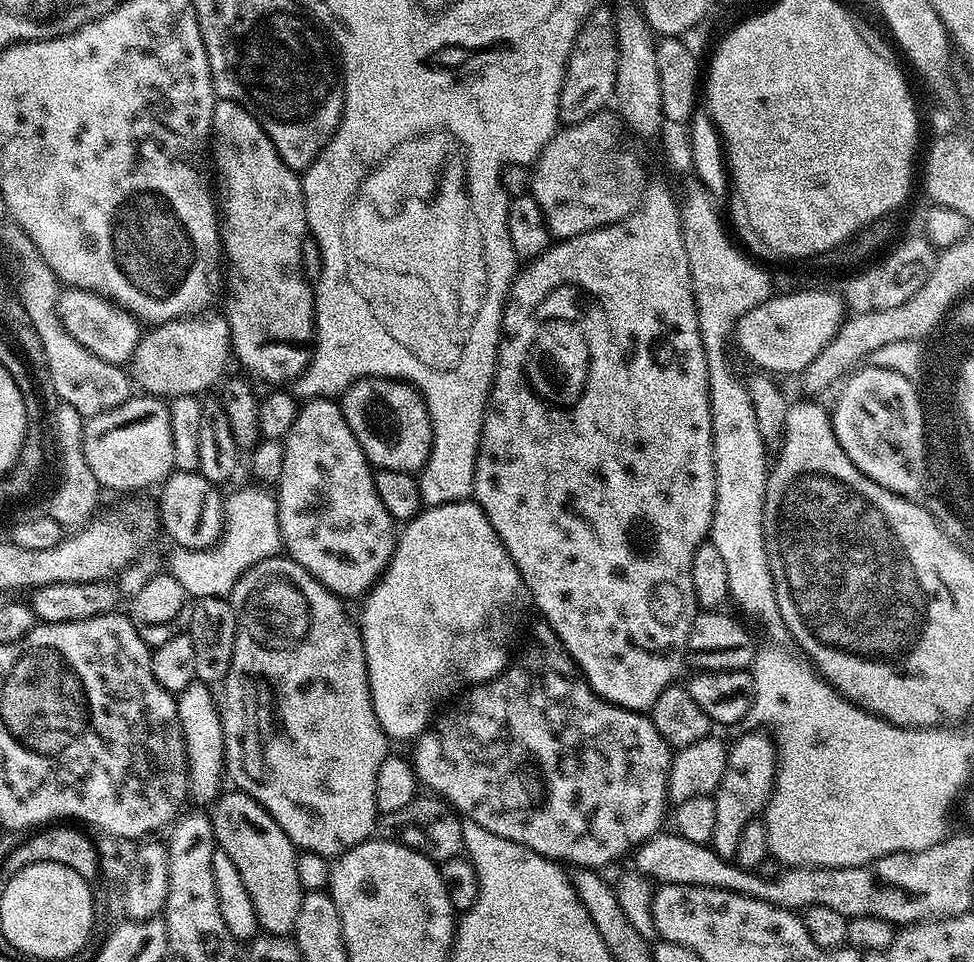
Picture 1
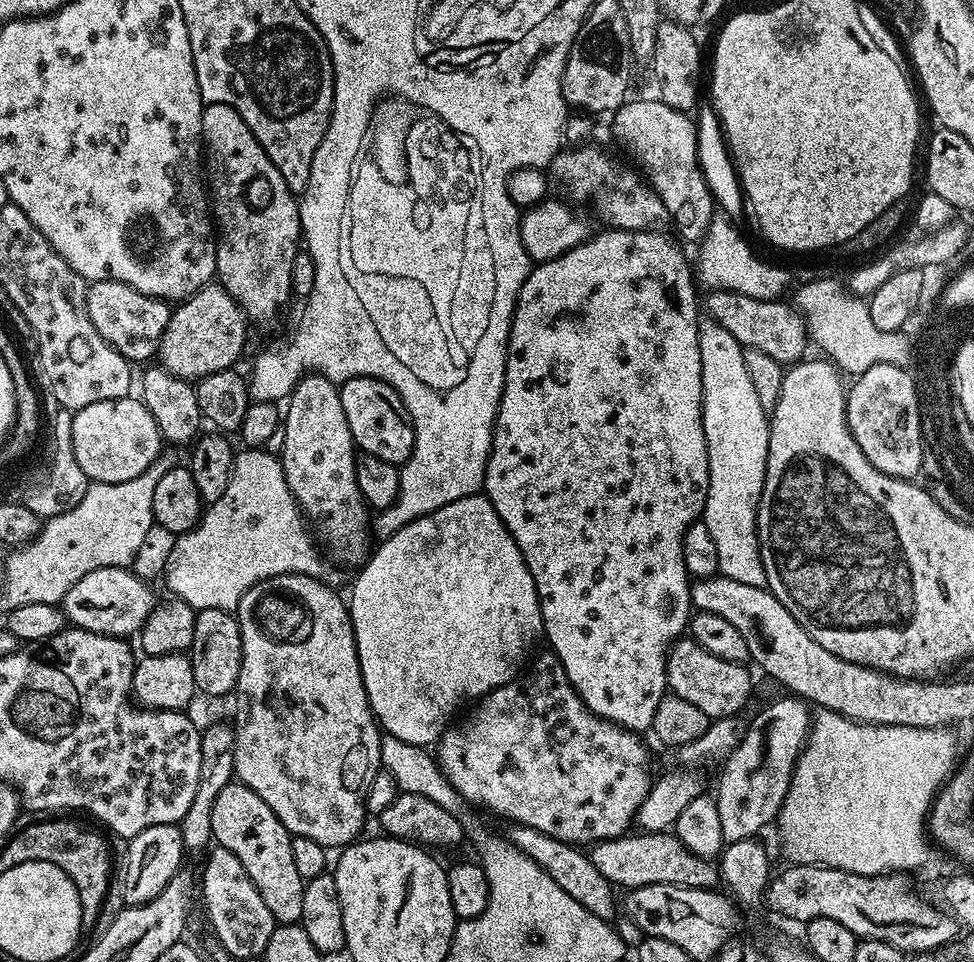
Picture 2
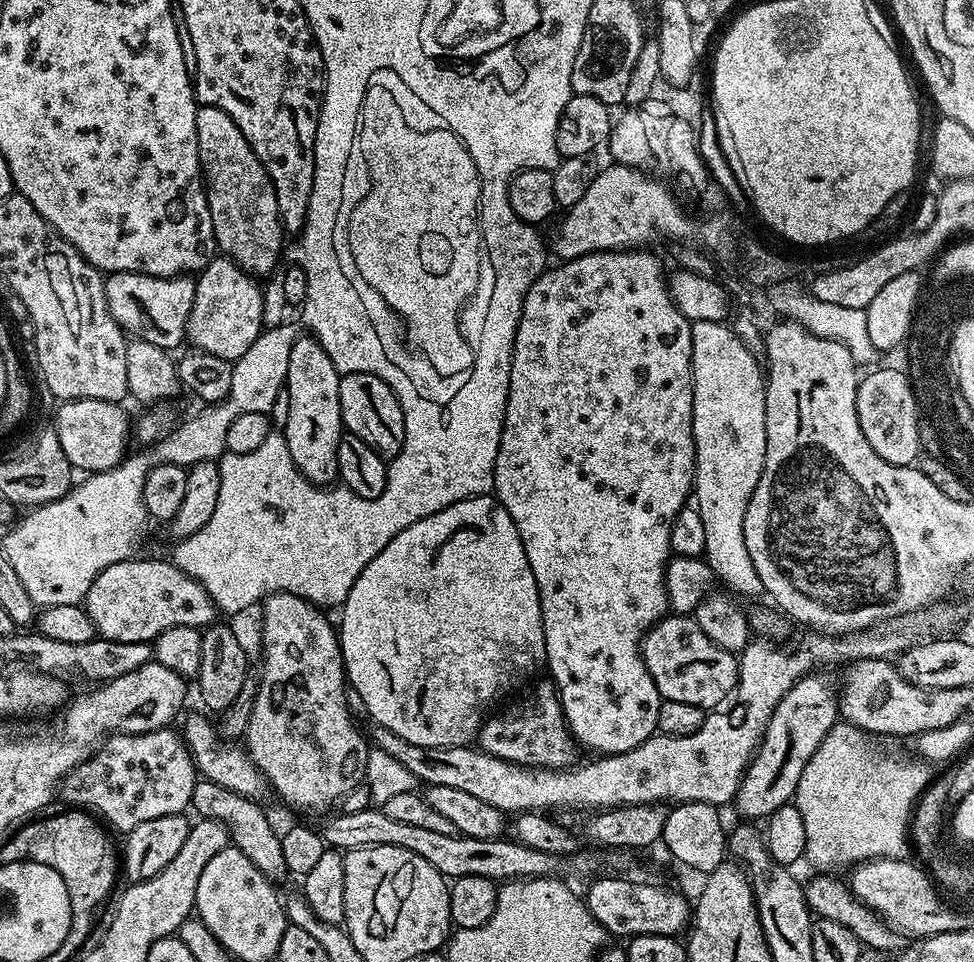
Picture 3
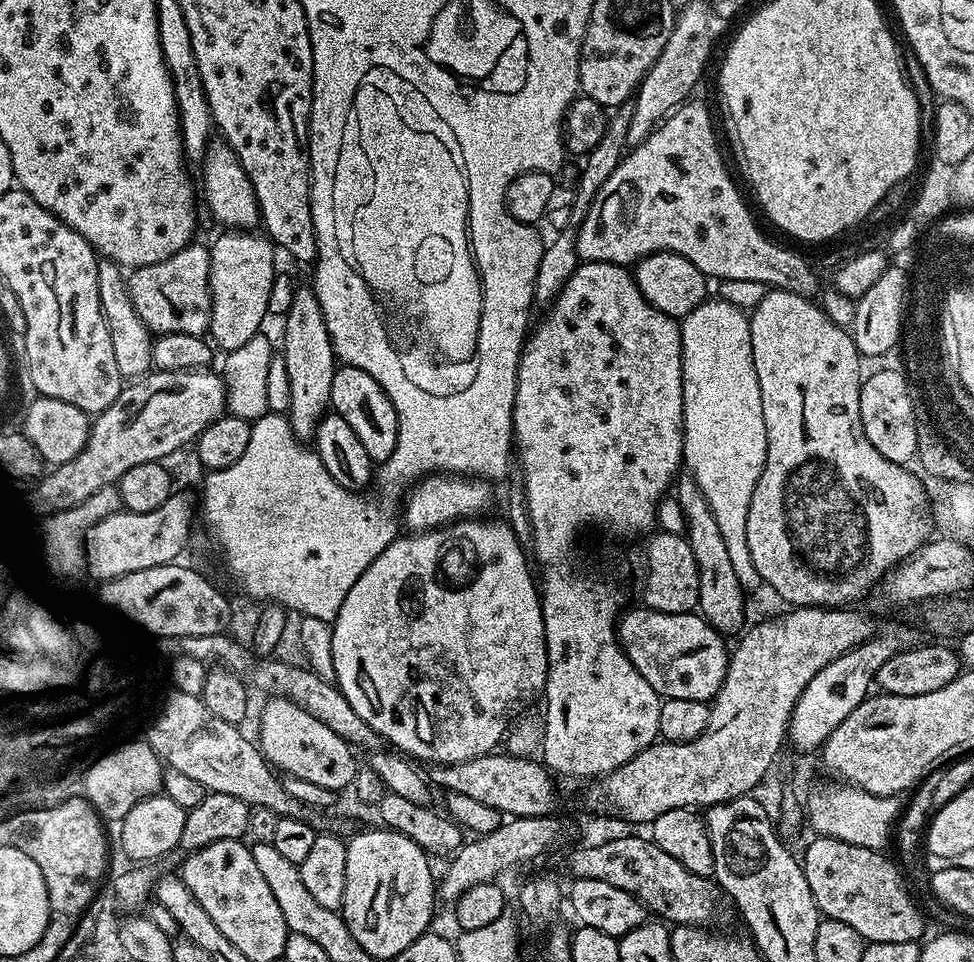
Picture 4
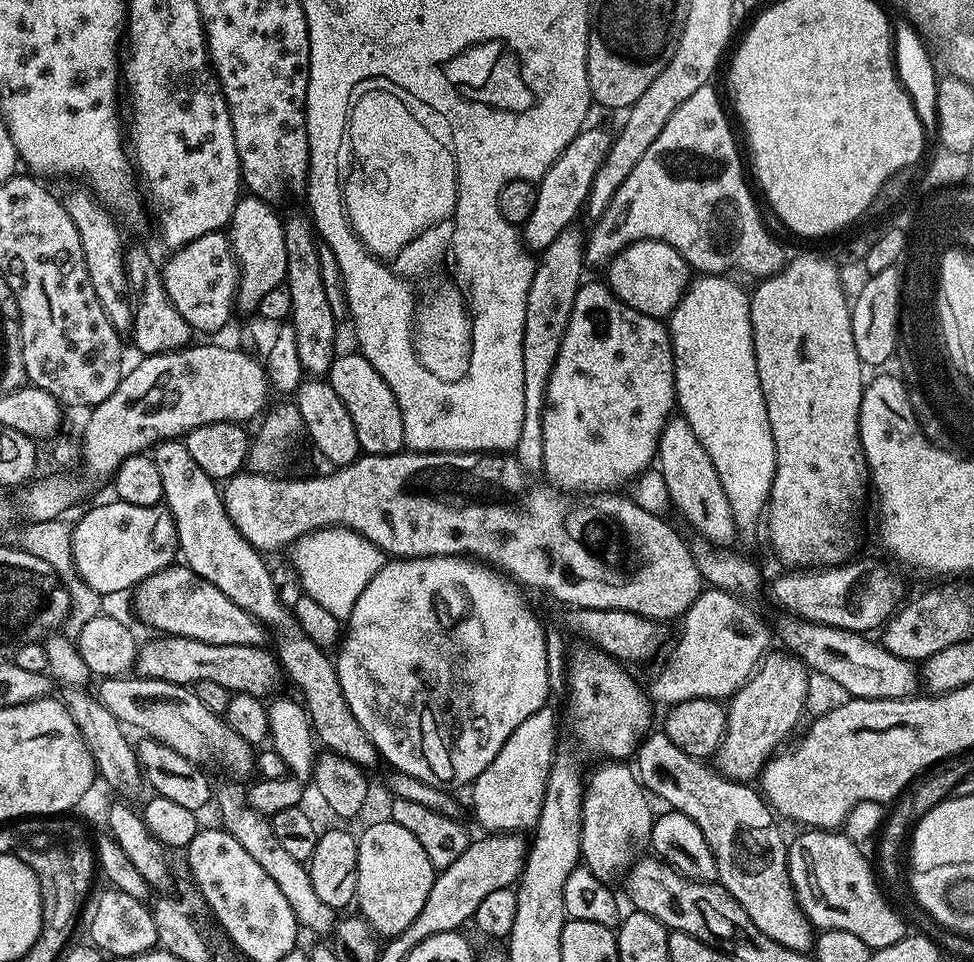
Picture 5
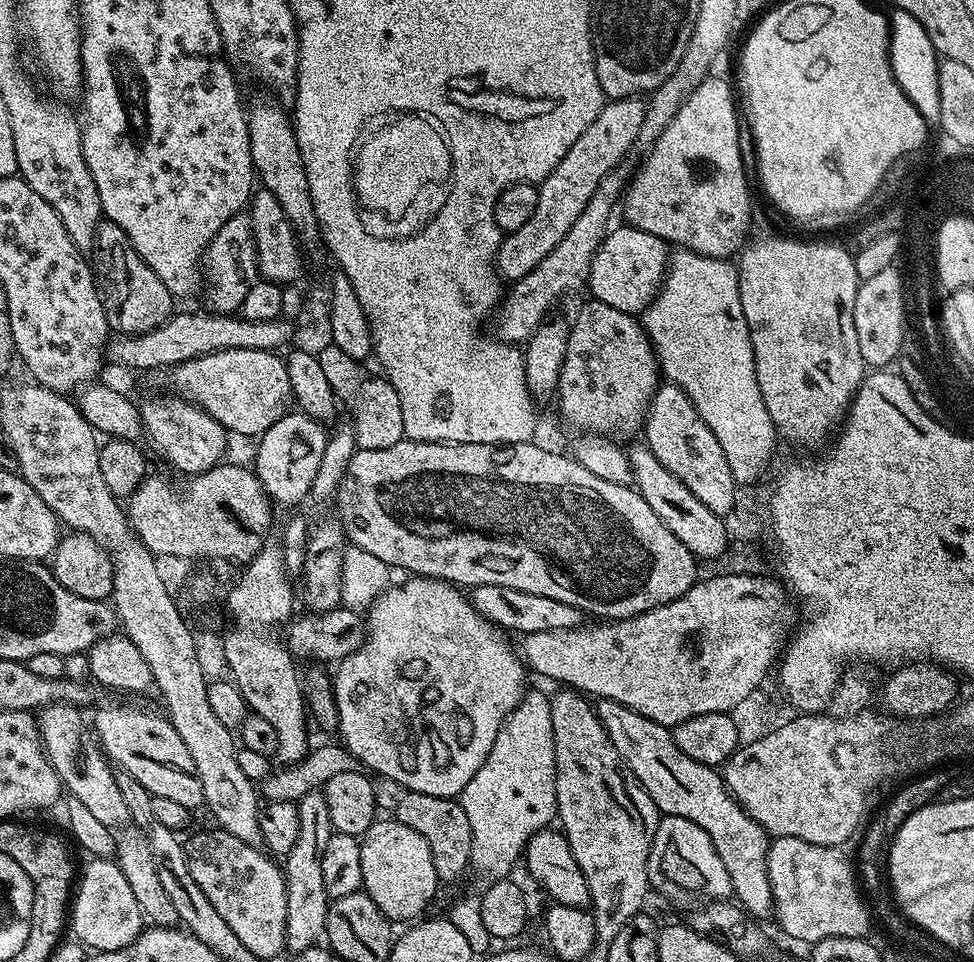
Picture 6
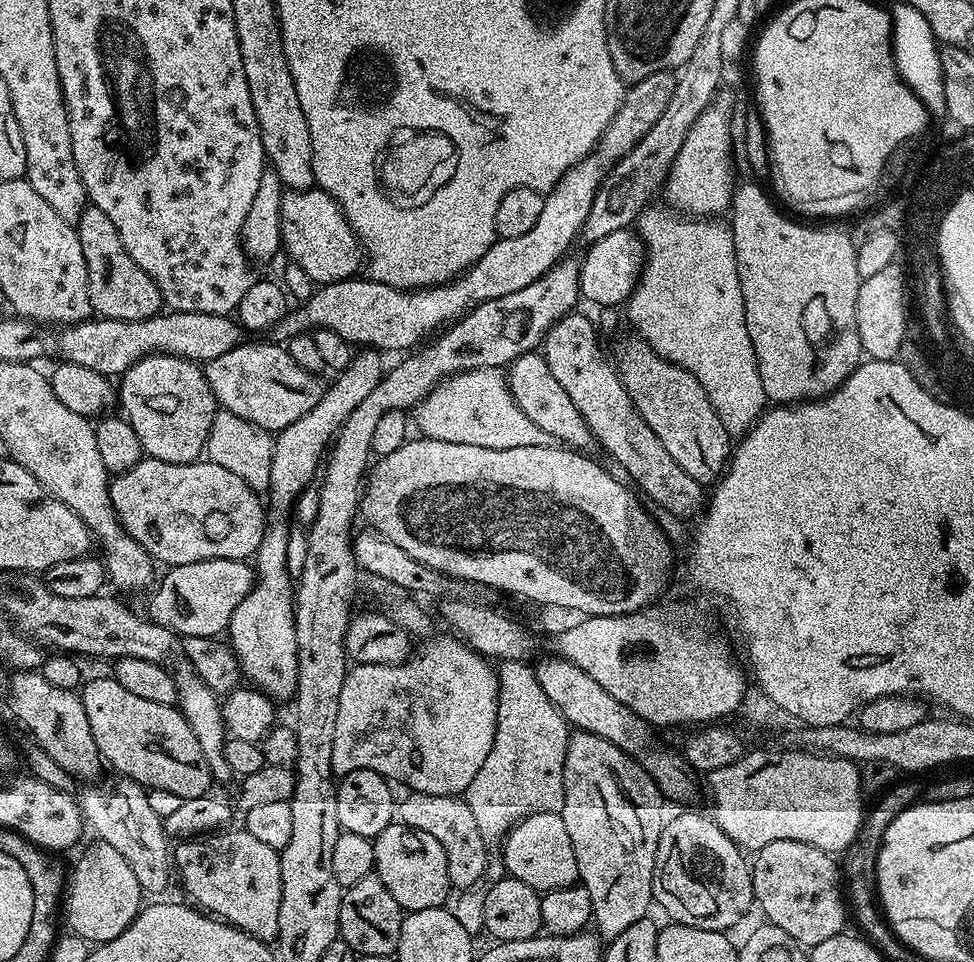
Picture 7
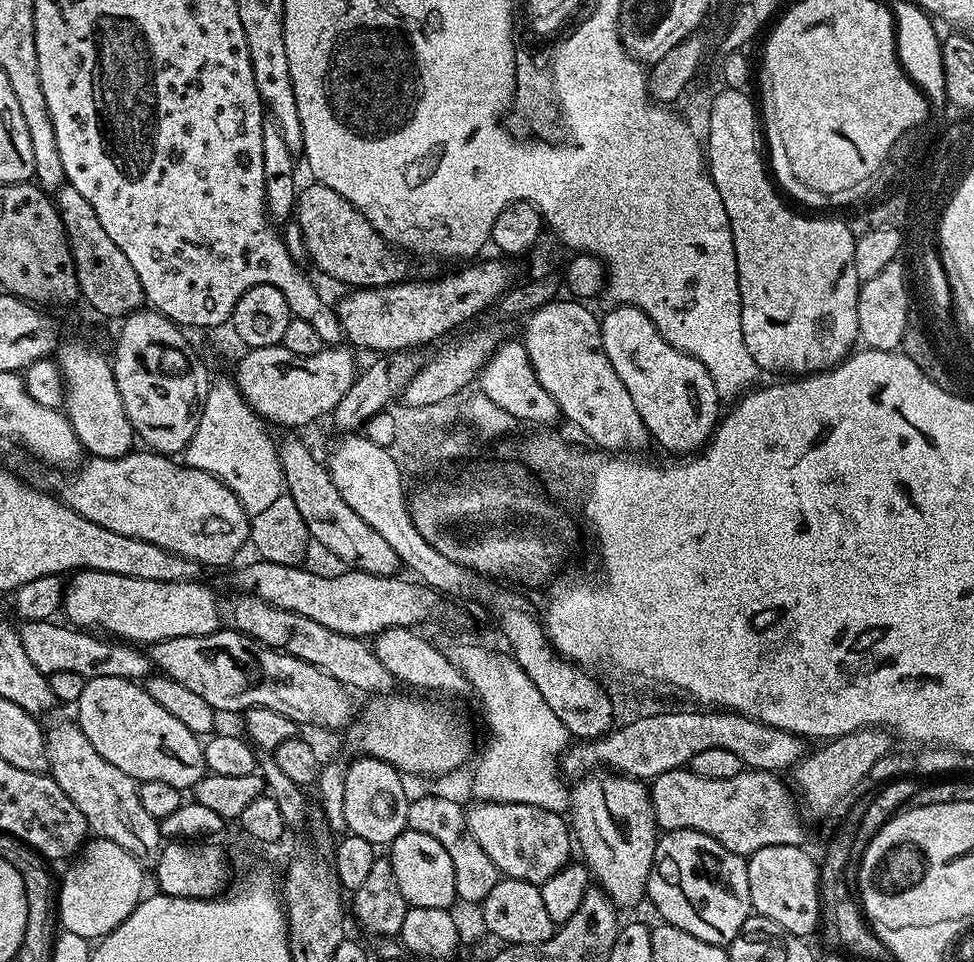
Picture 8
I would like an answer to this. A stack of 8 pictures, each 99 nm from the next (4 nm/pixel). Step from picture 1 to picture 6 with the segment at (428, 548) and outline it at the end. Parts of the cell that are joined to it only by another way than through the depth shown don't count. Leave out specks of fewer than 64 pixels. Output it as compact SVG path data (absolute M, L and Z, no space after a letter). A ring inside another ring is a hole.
M412 576L405 584L389 587L372 601L366 612L366 628L368 624L368 641L357 647L339 661L340 669L334 672L334 691L336 693L336 708L338 719L338 733L342 744L348 752L365 769L373 773L381 772L381 777L400 783L411 792L434 794L435 796L459 797L463 792L466 782L474 778L478 766L486 762L486 754L494 746L494 738L498 738L498 730L504 725L508 716L520 705L526 693L524 686L524 672L526 664L523 659L512 649L512 644L507 640L505 633L496 624L483 616L476 605L467 595L464 596L457 585L436 579L433 576Z

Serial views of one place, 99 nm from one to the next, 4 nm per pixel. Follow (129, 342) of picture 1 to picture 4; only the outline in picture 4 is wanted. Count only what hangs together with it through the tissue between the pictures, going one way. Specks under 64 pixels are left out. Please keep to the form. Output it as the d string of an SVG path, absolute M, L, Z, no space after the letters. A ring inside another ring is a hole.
M193 242L162 262L133 268L127 273L130 300L149 332L185 332L191 336L204 336L208 332L212 313L210 256L211 251L205 245L203 248L199 242Z

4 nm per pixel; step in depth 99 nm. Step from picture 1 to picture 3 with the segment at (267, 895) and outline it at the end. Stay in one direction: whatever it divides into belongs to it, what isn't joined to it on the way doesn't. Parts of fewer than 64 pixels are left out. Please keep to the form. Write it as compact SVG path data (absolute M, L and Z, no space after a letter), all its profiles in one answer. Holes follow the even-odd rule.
M203 778L197 779L192 795L191 811L196 811L197 817L206 820L218 820L228 831L228 839L258 870L272 882L279 882L283 876L289 875L286 858L282 858L281 833L272 829L268 816L263 812L261 805L255 800L246 798L234 790L226 790L226 786L218 786L214 782Z

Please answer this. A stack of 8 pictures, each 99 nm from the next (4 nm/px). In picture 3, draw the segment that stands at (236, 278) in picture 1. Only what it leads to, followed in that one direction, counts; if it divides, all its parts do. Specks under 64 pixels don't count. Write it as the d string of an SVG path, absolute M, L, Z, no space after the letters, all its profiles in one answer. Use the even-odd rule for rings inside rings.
M200 106L196 109L196 125L200 171L208 193L216 247L244 272L257 278L268 276L280 260L286 239L274 186L230 114L214 106Z

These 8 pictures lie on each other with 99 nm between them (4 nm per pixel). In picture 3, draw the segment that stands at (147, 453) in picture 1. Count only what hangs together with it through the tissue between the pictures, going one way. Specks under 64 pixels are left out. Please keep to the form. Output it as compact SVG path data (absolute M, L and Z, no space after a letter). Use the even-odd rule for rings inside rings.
M94 399L63 401L56 412L54 427L62 444L63 453L73 469L84 474L108 471L116 467L127 455L126 446L132 434L128 420L120 404Z

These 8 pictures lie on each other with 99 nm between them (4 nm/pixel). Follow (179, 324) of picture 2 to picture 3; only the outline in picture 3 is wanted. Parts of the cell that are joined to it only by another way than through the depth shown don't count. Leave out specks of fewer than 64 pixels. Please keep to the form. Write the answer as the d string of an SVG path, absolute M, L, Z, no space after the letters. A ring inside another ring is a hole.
M217 254L198 273L195 281L194 306L190 310L186 333L187 343L197 352L235 362L254 346L265 327L264 296L256 285L259 284L257 277L244 272L227 256Z

